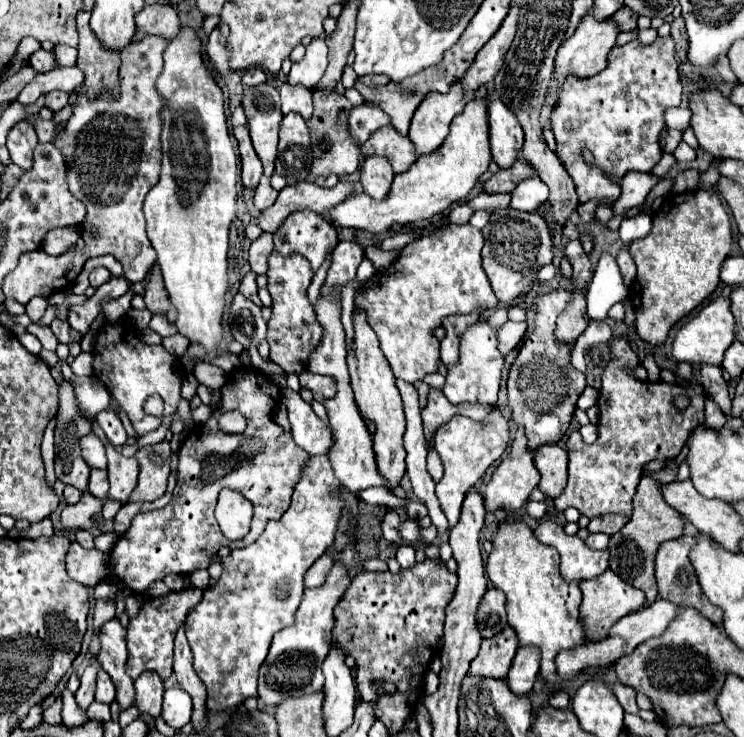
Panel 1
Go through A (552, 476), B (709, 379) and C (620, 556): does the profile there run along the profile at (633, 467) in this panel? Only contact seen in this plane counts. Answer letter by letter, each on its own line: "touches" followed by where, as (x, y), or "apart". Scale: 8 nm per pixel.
A: touches (567, 473)
B: touches (704, 389)
C: touches (634, 495)

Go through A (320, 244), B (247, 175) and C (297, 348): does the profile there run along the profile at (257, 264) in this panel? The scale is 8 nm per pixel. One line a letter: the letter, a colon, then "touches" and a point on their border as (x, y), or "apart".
A: touches (273, 242)
B: apart
C: touches (267, 262)

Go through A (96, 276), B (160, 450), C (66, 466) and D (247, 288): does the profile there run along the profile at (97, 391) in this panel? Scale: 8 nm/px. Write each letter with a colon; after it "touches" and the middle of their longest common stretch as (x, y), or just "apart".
A: apart
B: apart
C: touches (75, 402)
D: apart

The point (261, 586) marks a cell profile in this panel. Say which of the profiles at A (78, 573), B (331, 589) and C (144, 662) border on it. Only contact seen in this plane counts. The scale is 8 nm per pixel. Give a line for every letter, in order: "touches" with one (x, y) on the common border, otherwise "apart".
A: touches (281, 515)
B: touches (271, 641)
C: touches (191, 607)

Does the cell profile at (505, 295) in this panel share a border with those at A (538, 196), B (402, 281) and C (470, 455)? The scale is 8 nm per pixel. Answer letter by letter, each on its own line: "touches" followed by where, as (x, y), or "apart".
A: touches (521, 209)
B: touches (484, 270)
C: apart

